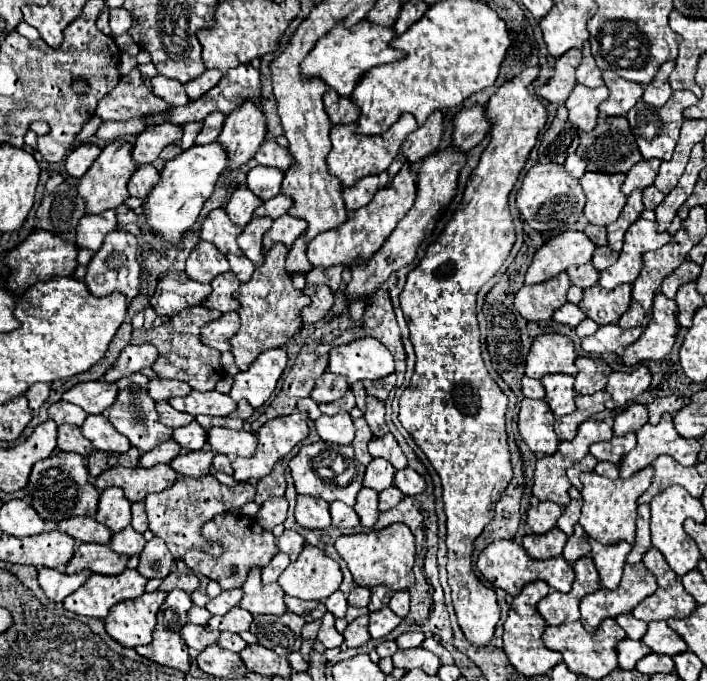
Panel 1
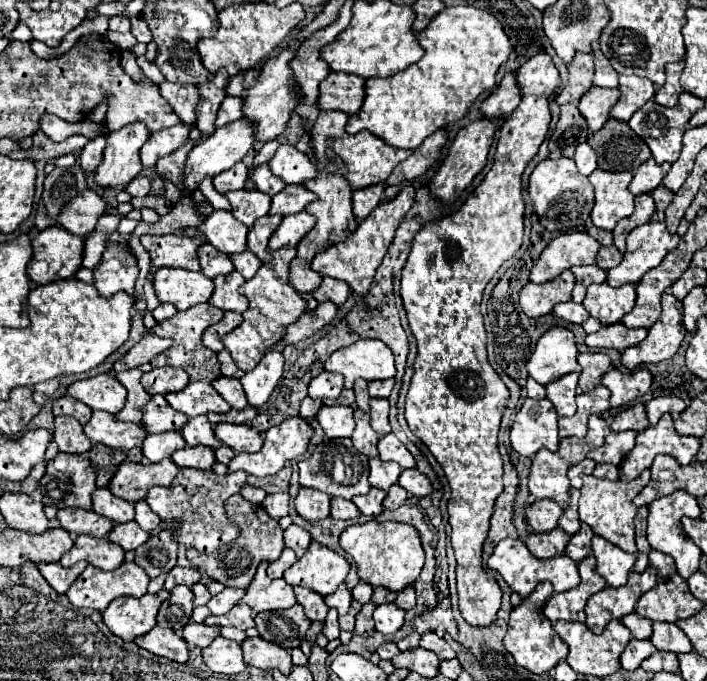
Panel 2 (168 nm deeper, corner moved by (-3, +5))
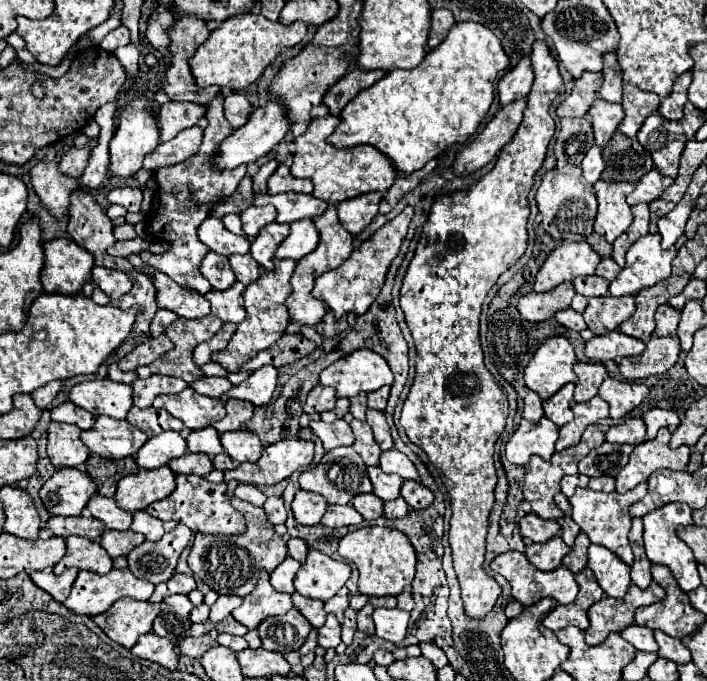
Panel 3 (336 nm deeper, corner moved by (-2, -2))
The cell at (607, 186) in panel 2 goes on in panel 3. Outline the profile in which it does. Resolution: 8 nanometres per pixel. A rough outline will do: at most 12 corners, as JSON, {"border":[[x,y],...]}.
{"border":[[597,181],[595,233],[613,243],[633,221],[633,183]]}

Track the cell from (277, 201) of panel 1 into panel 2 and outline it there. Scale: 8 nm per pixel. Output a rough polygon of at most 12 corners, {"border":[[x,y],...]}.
{"border":[[300,184],[272,196],[270,214],[302,212],[318,196]]}

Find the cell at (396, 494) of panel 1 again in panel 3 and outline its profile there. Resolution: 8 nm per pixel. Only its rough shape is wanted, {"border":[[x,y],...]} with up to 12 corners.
{"border":[[403,497],[385,503],[385,517],[399,519],[409,513]]}

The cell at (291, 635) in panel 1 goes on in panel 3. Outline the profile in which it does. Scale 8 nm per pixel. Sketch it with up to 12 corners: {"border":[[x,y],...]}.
{"border":[[297,609],[267,617],[257,631],[265,649],[287,655],[311,623]]}

